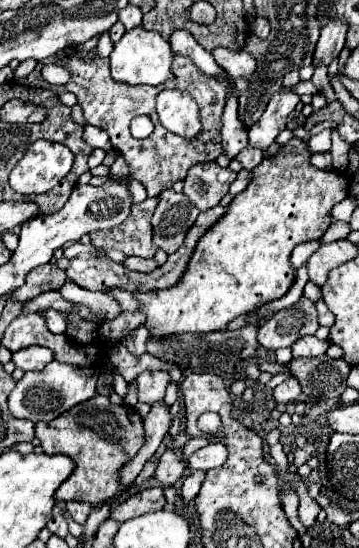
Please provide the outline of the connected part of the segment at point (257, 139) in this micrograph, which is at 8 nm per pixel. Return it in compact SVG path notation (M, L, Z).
M281 88L279 92L275 92L263 116L249 130L249 146L257 150L267 150L277 140L279 132L285 130L287 116L295 110L297 102L299 102L299 96L291 94L291 90L287 88Z

